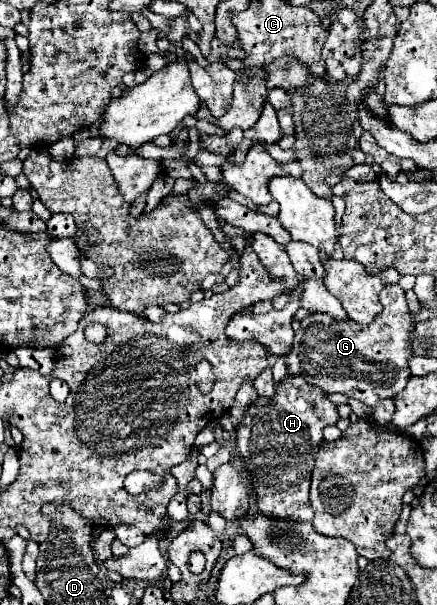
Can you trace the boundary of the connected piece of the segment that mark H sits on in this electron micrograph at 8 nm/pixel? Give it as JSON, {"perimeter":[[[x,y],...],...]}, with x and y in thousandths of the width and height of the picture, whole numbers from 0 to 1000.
{"perimeter":[[[659,621],[641,631],[622,661],[590,658],[590,664],[572,671],[545,704],[540,731],[577,787],[590,843],[604,853],[641,860],[714,860],[719,846],[705,826],[709,783],[723,747],[741,731],[737,707],[769,701],[769,694],[773,681],[751,655],[682,621]]]}

